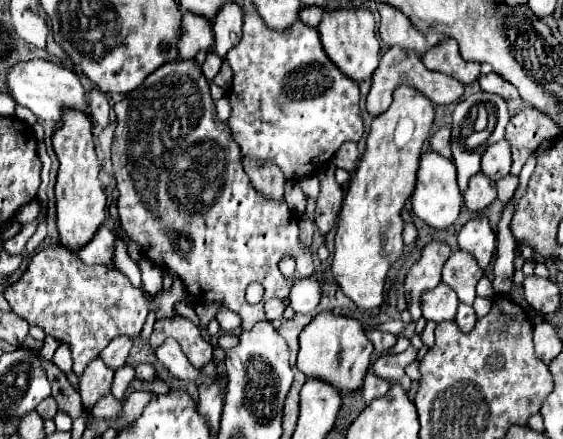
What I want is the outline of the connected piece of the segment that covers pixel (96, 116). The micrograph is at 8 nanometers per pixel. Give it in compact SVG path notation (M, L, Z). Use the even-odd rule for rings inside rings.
M94 89L90 93L92 97L92 103L90 103L90 117L104 129L108 125L108 111L110 111L110 105L108 105L108 99L102 91Z

